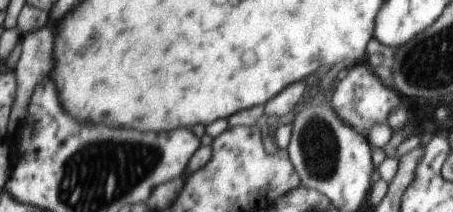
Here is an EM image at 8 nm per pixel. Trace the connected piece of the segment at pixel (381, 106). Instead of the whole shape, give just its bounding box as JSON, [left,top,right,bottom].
[329,64,401,134]

